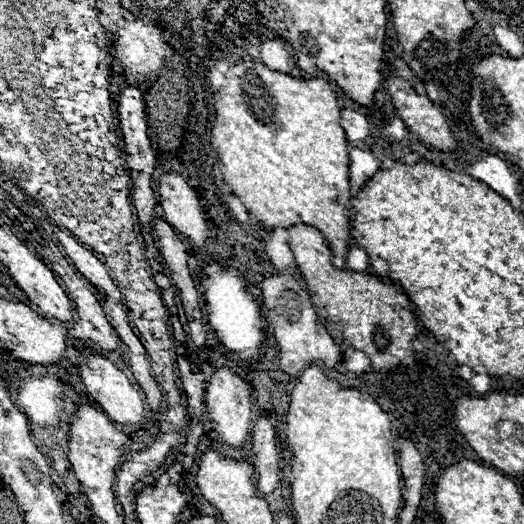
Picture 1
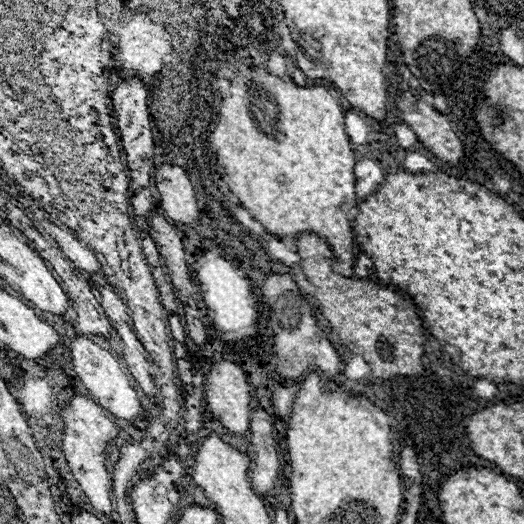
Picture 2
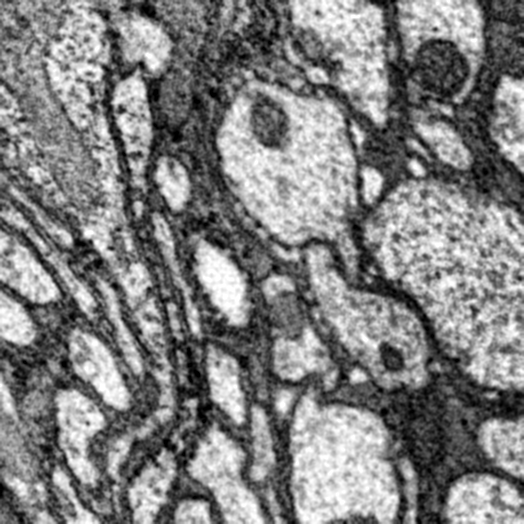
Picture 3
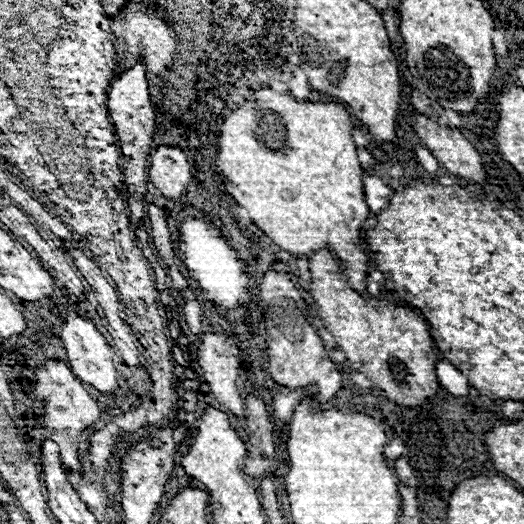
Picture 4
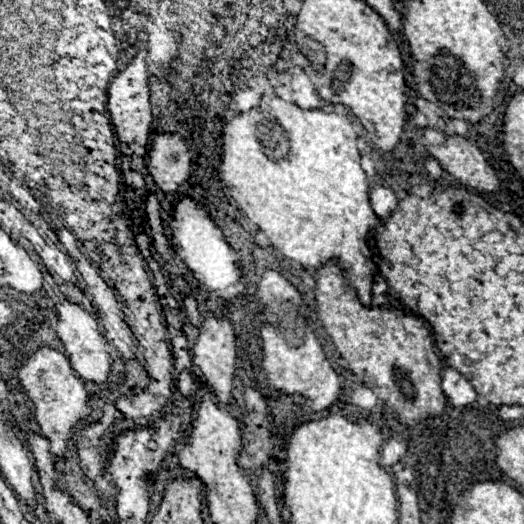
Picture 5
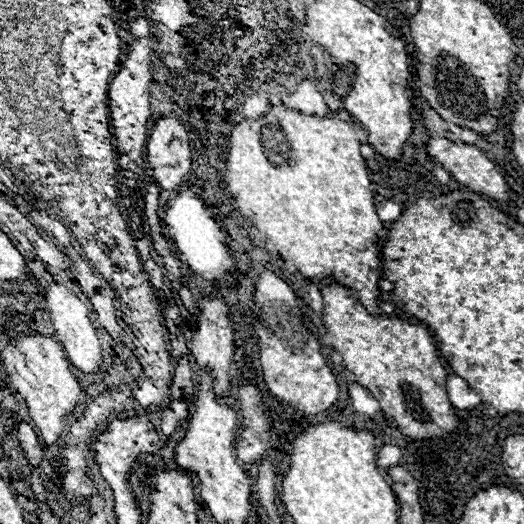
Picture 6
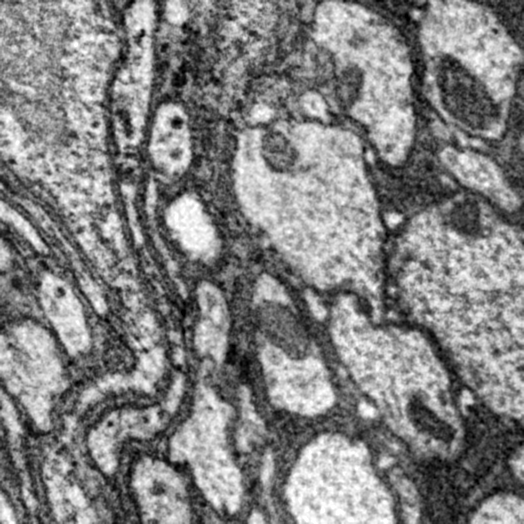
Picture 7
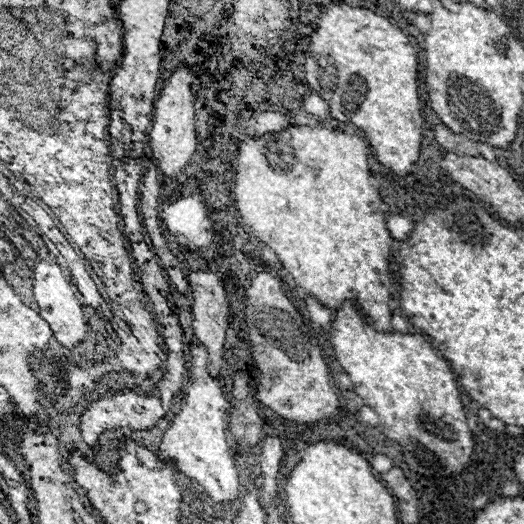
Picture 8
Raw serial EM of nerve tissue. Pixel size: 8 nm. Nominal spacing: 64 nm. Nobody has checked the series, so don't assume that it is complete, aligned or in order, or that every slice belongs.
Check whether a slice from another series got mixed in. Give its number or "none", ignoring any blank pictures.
none

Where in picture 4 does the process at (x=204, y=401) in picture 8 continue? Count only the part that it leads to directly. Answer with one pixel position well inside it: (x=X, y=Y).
(x=216, y=458)

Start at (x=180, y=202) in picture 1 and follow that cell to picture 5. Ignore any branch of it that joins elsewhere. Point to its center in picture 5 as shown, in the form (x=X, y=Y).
(x=169, y=161)

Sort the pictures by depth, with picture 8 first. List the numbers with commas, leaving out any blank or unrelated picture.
8, 7, 6, 5, 4, 3, 2, 1

